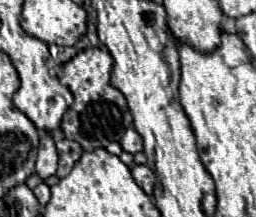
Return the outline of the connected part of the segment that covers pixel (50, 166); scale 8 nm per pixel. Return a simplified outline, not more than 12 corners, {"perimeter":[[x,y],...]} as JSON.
{"perimeter":[[41,132],[35,172],[45,180],[57,172],[57,148]]}

